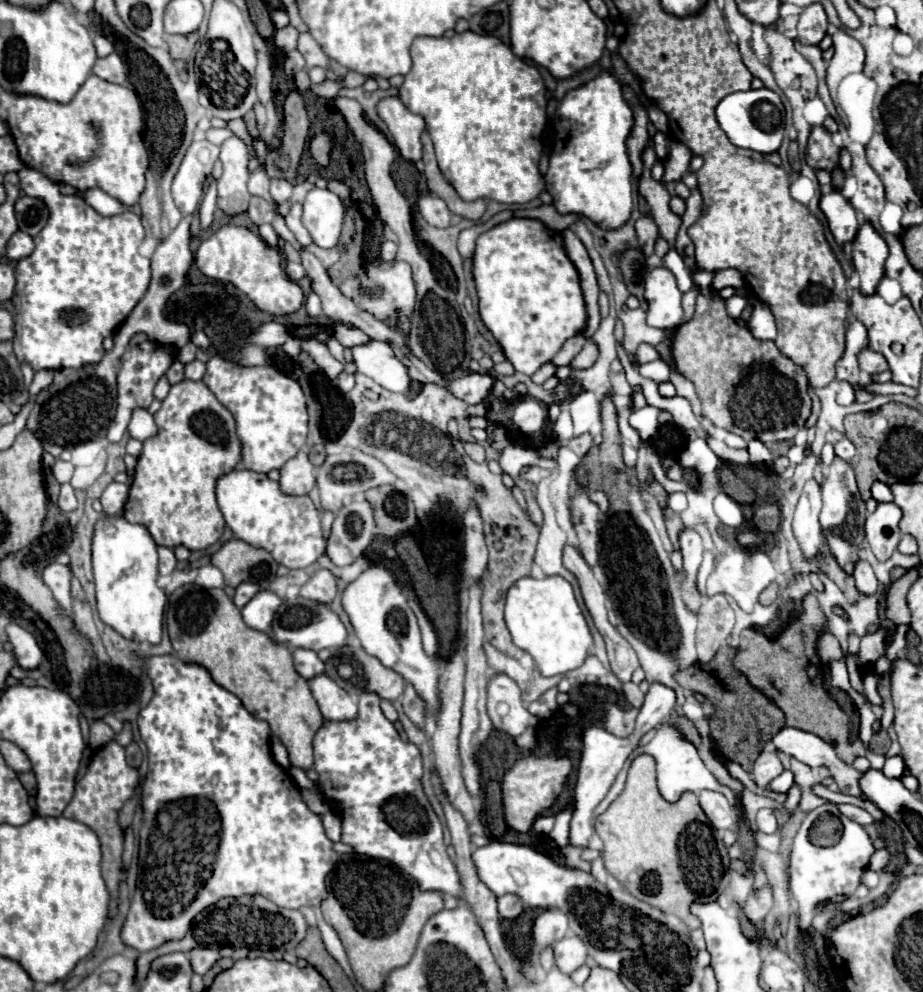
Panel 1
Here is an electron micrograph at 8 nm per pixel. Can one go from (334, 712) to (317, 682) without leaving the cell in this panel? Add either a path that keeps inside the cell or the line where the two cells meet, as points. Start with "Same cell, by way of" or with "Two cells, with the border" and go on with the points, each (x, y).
Same cell, by way of (334, 694)

